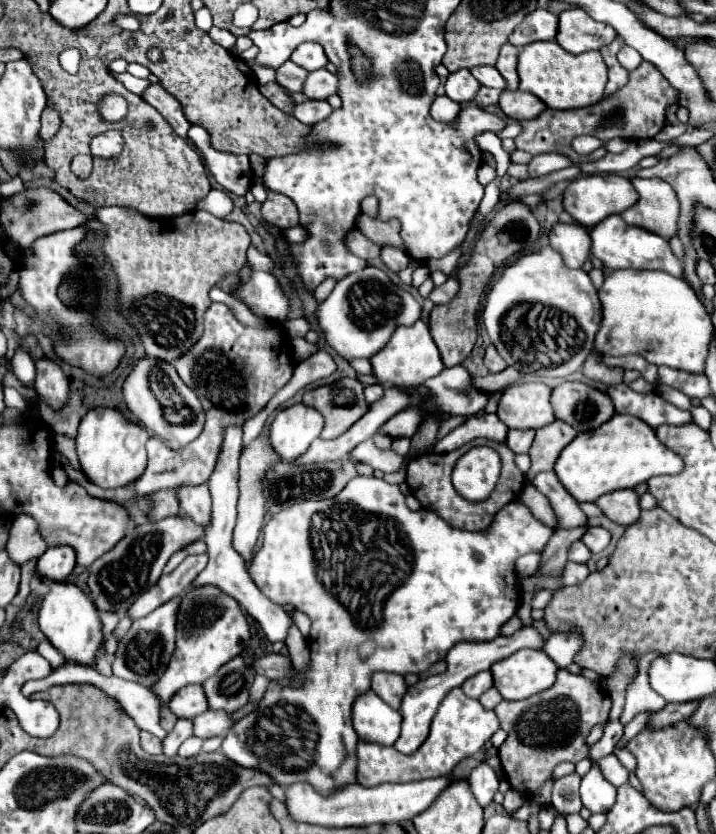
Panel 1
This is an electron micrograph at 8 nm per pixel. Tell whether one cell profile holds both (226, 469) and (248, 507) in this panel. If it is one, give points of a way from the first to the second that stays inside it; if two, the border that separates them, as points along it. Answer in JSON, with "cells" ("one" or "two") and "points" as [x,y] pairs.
{"cells":"two","points":[[242,449],[238,467],[238,514],[232,537],[232,545],[244,558],[246,567],[248,567]]}

